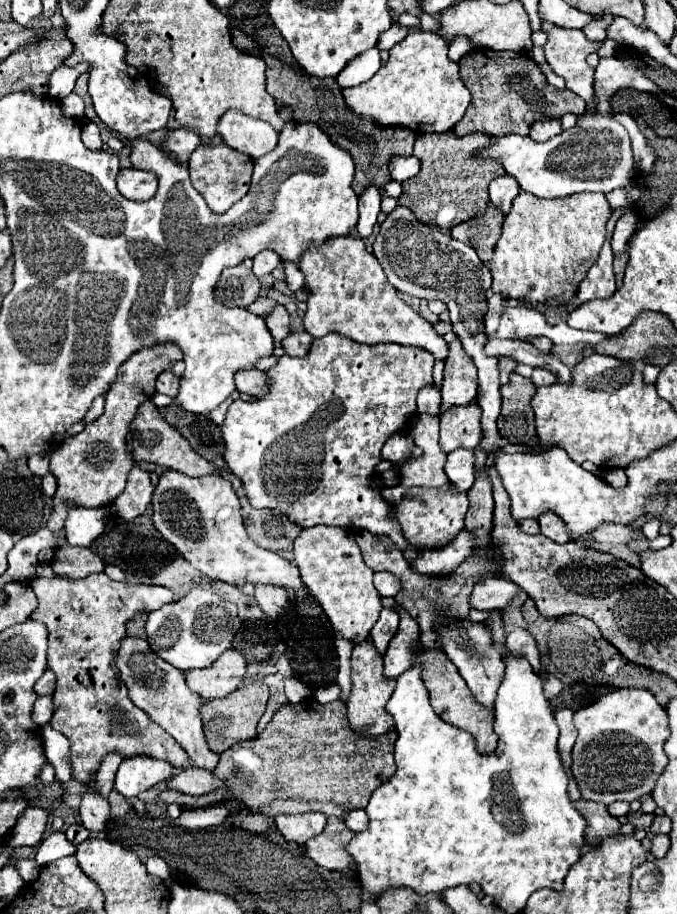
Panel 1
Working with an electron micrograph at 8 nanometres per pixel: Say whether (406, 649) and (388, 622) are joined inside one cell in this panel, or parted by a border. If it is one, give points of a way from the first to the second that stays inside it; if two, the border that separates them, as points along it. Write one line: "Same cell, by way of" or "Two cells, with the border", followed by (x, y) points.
Two cells, with the border (383, 655), (387, 650), (390, 640), (394, 638), (399, 628), (400, 618), (398, 612), (395, 609)

